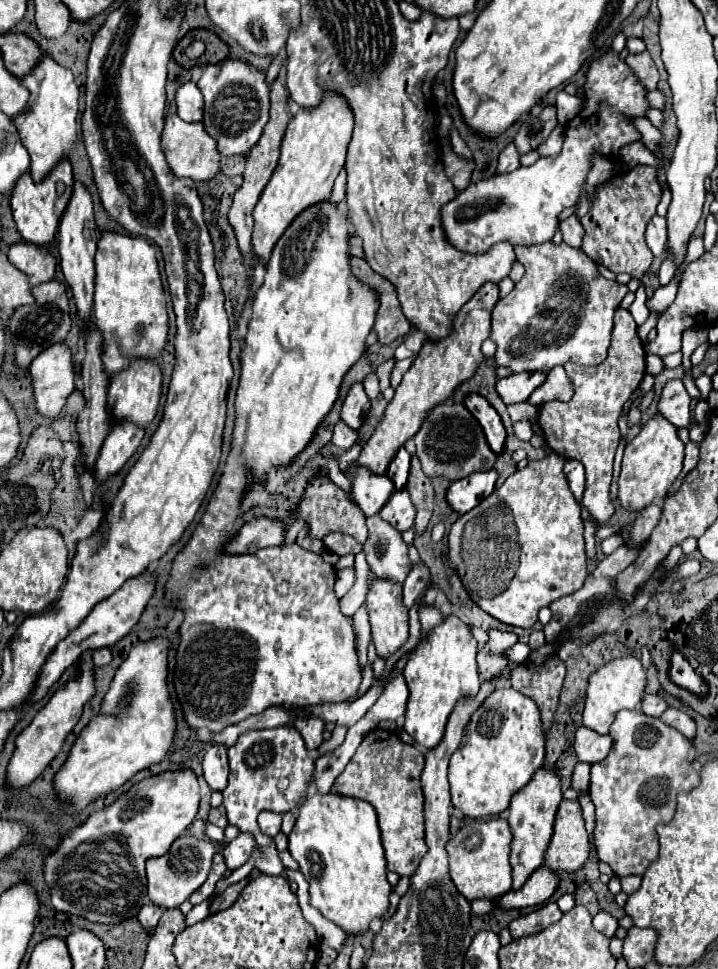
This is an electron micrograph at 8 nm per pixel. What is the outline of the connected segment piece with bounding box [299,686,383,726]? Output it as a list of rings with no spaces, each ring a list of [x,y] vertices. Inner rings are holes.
[[[371,686],[361,698],[357,698],[351,704],[347,704],[347,702],[321,704],[321,706],[307,708],[299,716],[321,716],[325,722],[353,726],[355,722],[359,722],[365,716],[365,712],[371,708],[371,704],[375,704],[375,700],[379,698],[381,692],[383,692],[383,686]]]

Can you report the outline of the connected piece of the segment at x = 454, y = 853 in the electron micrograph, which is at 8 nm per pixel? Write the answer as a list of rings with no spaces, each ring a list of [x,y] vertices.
[[[489,818],[481,822],[477,820],[469,826],[459,828],[459,832],[447,842],[445,848],[449,854],[449,876],[461,896],[471,902],[477,898],[497,898],[511,890],[511,840],[513,834],[507,820],[499,818]]]

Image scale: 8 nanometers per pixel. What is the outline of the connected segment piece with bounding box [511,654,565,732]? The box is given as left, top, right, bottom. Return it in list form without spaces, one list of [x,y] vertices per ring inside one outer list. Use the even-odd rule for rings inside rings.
[[[557,654],[549,656],[549,660],[543,666],[519,666],[511,672],[511,686],[523,696],[535,700],[535,704],[539,706],[545,732],[553,722],[563,678],[565,664],[559,660]]]

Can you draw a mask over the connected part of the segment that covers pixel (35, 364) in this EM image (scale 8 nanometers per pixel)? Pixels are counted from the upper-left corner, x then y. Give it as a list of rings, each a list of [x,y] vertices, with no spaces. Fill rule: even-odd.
[[[65,342],[45,348],[29,366],[37,410],[43,416],[55,418],[65,406],[67,396],[75,390],[73,358]]]

